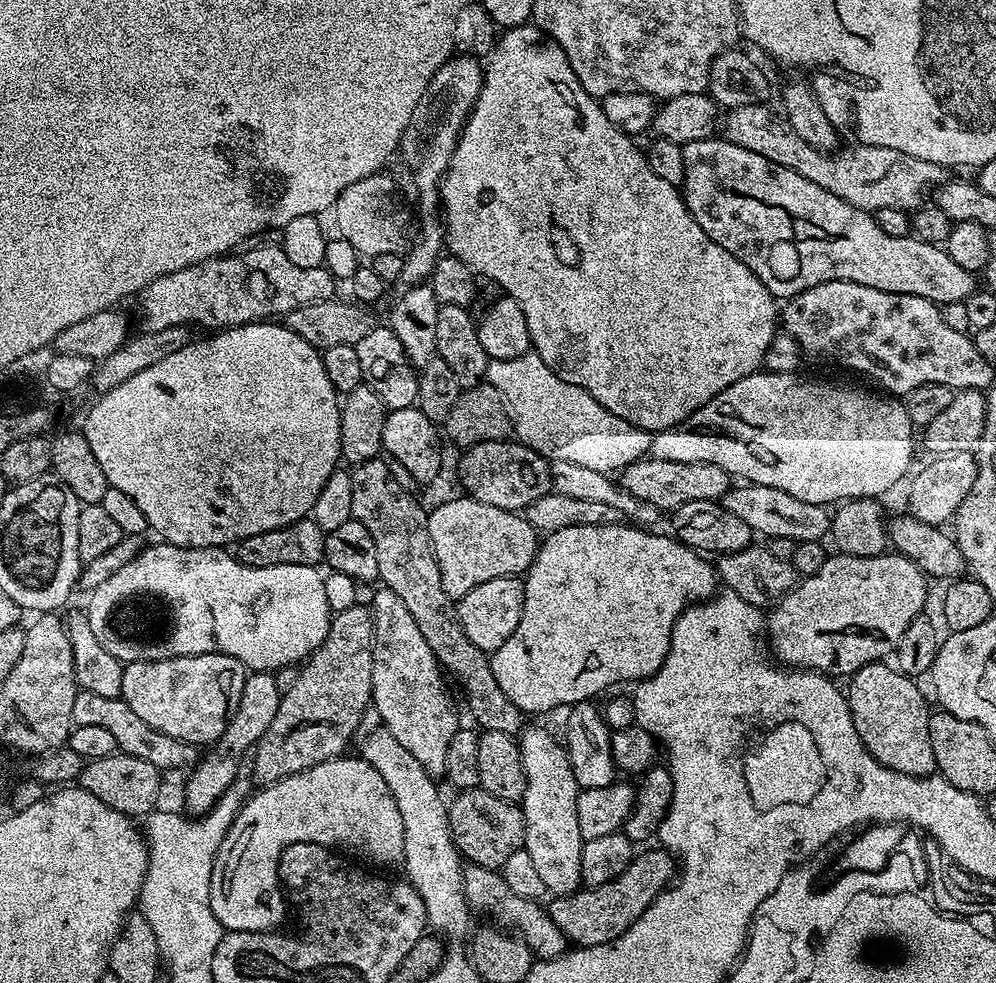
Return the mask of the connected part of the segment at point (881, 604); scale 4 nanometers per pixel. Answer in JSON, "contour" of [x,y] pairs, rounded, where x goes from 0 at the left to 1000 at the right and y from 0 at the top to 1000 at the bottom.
{"contour":[[[903,564],[832,565],[821,584],[806,587],[770,624],[769,651],[774,666],[795,682],[825,684],[832,690],[854,689],[865,678],[899,664],[910,637],[929,622],[931,593],[924,577]]]}

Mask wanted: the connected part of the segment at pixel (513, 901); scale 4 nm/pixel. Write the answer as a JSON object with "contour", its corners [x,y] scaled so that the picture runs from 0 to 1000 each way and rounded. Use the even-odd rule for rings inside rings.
{"contour":[[[470,879],[466,883],[466,911],[470,915],[470,923],[475,929],[487,928],[495,932],[497,939],[507,946],[517,946],[532,962],[535,974],[553,975],[562,973],[568,967],[568,957],[564,946],[556,942],[545,923],[541,924],[538,916],[516,909],[505,895],[503,888],[497,883],[485,883],[479,879]]]}

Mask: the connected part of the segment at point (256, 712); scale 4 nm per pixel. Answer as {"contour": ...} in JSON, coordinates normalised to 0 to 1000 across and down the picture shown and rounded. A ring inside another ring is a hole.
{"contour":[[[255,684],[246,687],[243,710],[239,714],[237,723],[229,732],[227,743],[221,748],[221,752],[212,758],[211,763],[206,764],[209,766],[206,769],[204,766],[188,786],[190,789],[185,798],[185,818],[194,831],[204,830],[206,826],[210,826],[215,816],[219,816],[219,812],[227,804],[227,800],[231,800],[233,792],[242,784],[241,772],[249,764],[252,766],[270,746],[283,707],[283,700],[277,697],[277,691],[278,689],[271,684]]]}

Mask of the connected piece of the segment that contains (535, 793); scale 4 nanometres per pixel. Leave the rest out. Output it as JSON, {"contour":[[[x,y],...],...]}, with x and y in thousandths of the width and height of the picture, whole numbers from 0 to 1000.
{"contour":[[[527,740],[520,750],[524,779],[528,783],[528,804],[524,815],[526,862],[537,878],[538,888],[555,913],[570,911],[584,903],[586,854],[580,844],[579,800],[570,774],[570,762],[546,741]]]}

